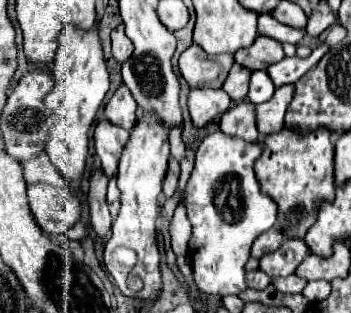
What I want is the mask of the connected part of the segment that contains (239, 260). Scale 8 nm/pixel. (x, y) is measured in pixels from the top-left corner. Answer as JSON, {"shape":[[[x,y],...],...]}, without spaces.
{"shape":[[[222,132],[206,136],[196,150],[194,170],[186,184],[186,210],[192,224],[188,252],[194,282],[204,294],[226,296],[244,292],[248,288],[246,262],[252,242],[276,222],[278,204],[260,190],[252,168],[260,152],[260,142],[248,144]]]}

